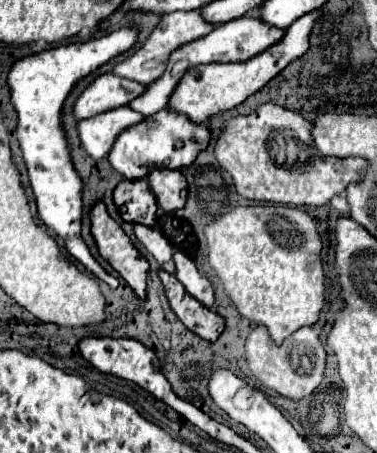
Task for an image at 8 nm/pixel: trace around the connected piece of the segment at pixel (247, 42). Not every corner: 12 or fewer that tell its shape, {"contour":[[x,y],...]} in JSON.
{"contour":[[257,17],[217,25],[173,51],[167,71],[129,107],[149,117],[169,105],[187,69],[241,63],[285,29]]}

